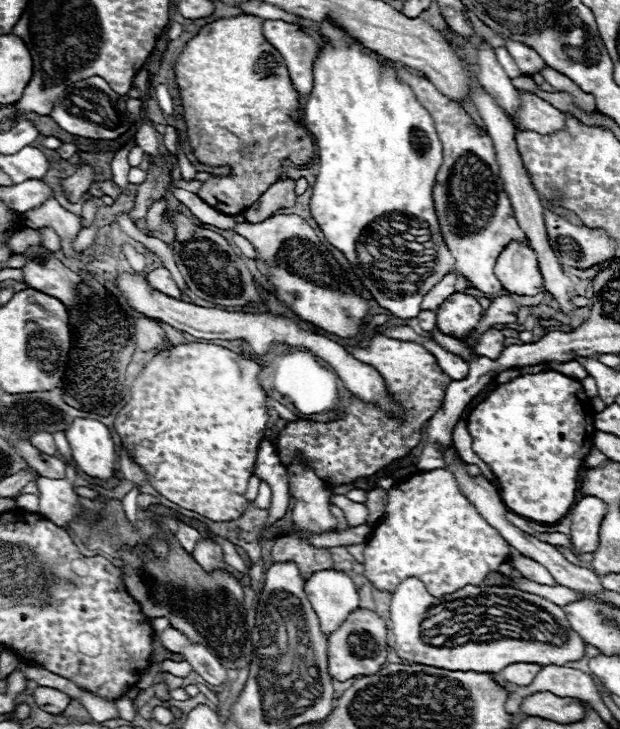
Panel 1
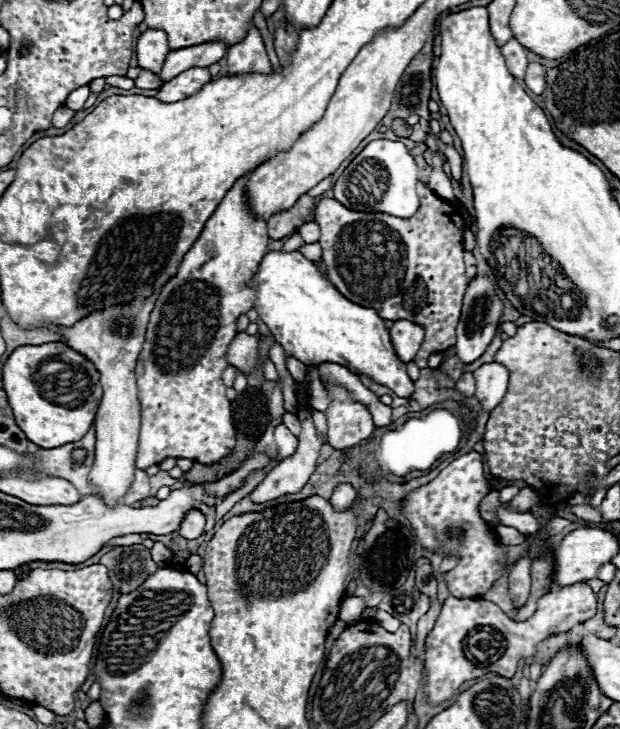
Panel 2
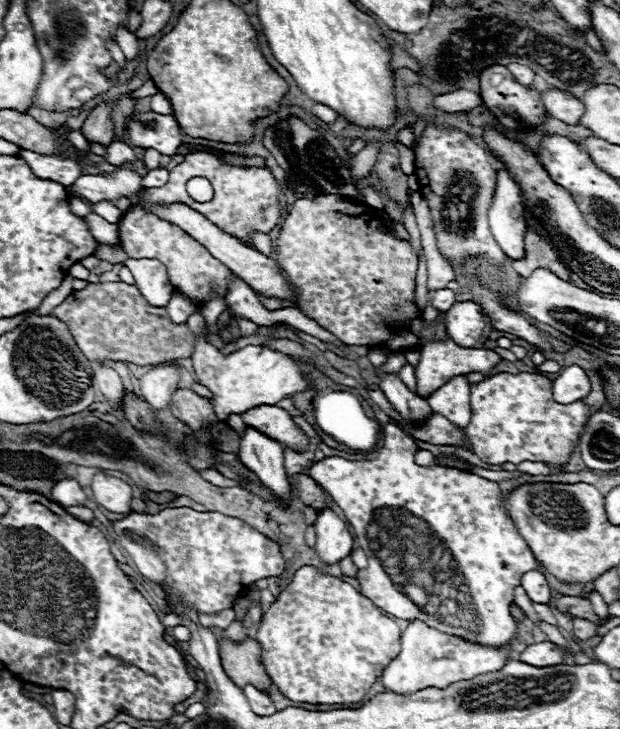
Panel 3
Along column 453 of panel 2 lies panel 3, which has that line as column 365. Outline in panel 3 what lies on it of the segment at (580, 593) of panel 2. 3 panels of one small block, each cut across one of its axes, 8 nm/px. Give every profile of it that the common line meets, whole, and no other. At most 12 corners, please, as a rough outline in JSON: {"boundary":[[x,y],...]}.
{"boundary":[[314,566],[256,640],[292,702],[362,702],[398,624]]}

